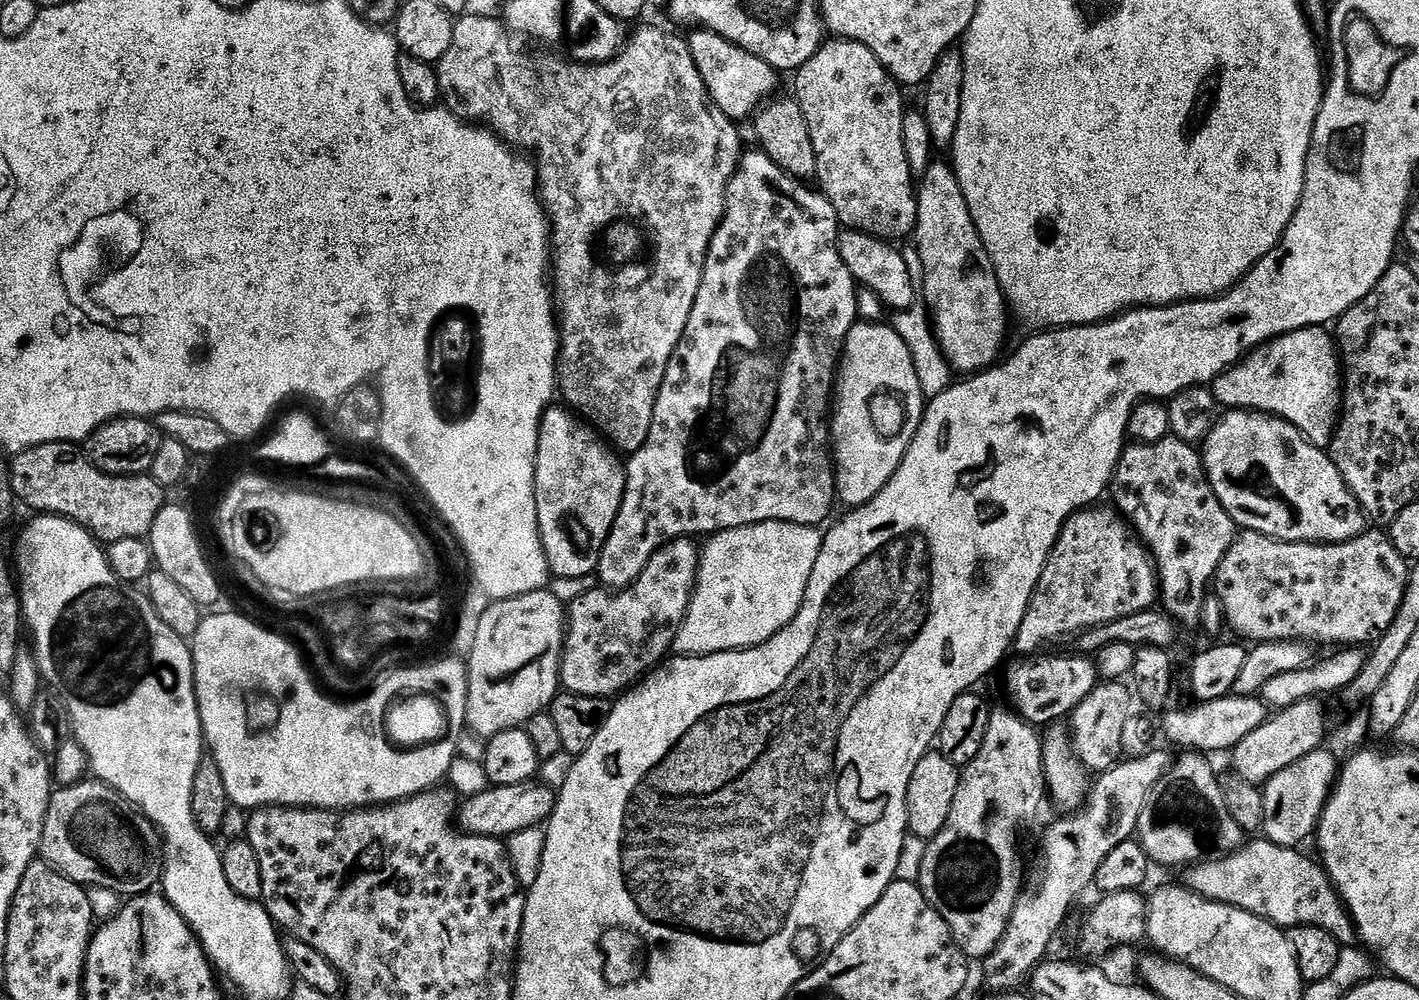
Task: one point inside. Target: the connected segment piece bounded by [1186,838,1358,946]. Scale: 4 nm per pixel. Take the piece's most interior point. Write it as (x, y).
(1274, 881)

